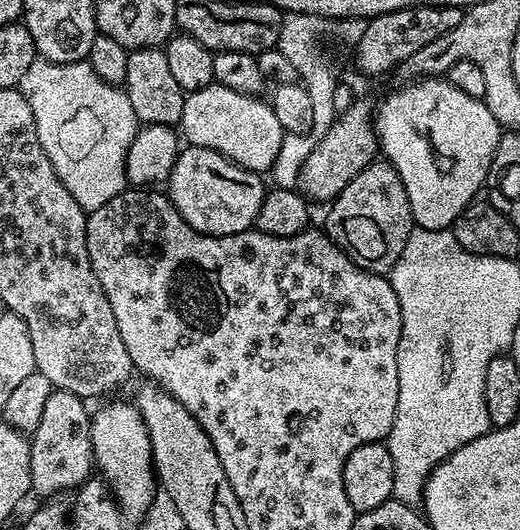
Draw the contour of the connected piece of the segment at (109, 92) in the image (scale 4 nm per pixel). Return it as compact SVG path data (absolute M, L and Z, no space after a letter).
M37 57L22 76L20 92L30 101L30 113L34 113L34 125L38 133L38 141L42 149L46 149L46 157L50 157L50 165L54 165L54 173L70 189L70 197L75 195L108 195L113 199L125 190L128 183L126 159L138 130L138 120L134 113L134 105L130 105L130 97L123 86L107 83L94 73L88 62L51 63Z

